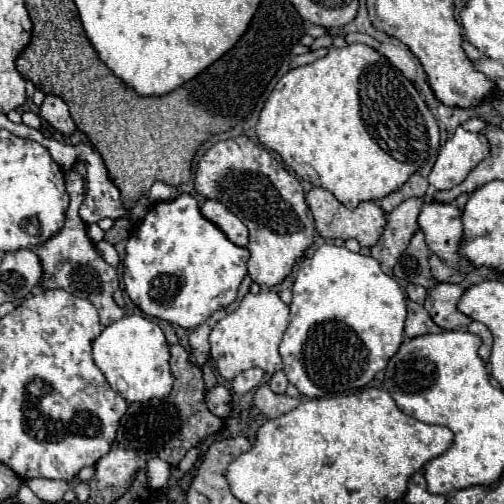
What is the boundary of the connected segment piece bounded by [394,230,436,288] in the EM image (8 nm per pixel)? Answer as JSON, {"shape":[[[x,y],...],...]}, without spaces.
{"shape":[[[416,230],[408,248],[404,250],[400,262],[394,266],[394,276],[398,280],[404,280],[404,282],[432,288],[436,284],[436,280],[430,274],[428,254],[430,254],[430,250],[424,242],[424,234],[420,230]]]}

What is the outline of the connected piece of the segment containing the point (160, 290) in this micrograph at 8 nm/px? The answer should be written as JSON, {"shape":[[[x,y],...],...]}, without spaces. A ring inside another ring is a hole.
{"shape":[[[182,194],[172,202],[154,204],[140,226],[132,232],[126,244],[124,256],[124,290],[130,300],[148,316],[166,320],[180,328],[196,328],[200,326],[212,312],[228,306],[238,292],[242,278],[248,274],[246,262],[250,254],[246,248],[234,246],[222,230],[218,230],[212,222],[204,220],[198,208],[198,200],[192,194]]]}

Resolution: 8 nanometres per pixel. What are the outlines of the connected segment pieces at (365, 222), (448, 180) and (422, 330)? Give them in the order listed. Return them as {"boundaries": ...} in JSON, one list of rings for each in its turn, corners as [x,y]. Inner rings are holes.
{"boundaries":[[[[314,186],[308,194],[306,194],[306,204],[314,214],[314,222],[316,222],[316,234],[320,234],[322,238],[328,240],[348,240],[348,238],[356,238],[360,242],[360,246],[374,246],[384,230],[386,224],[386,216],[382,212],[382,208],[376,202],[360,202],[358,208],[348,210],[346,206],[342,206],[328,190]]],[[[456,128],[454,136],[440,148],[436,164],[428,176],[436,190],[450,190],[466,180],[466,176],[490,154],[486,136]]],[[[408,300],[408,316],[406,316],[406,324],[404,324],[404,334],[406,338],[416,338],[422,334],[434,334],[434,332],[442,332],[430,318],[430,314],[416,302]]]]}

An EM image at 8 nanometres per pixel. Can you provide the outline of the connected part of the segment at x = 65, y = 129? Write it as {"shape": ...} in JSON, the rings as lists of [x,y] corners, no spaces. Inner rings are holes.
{"shape":[[[46,96],[44,104],[40,106],[40,116],[64,136],[72,136],[76,132],[76,126],[68,114],[68,106],[58,96]]]}

